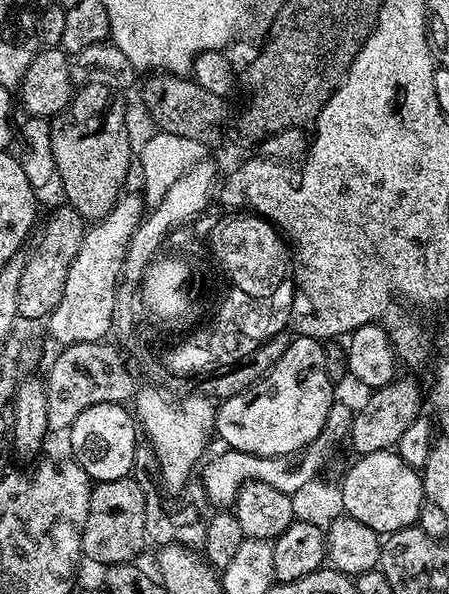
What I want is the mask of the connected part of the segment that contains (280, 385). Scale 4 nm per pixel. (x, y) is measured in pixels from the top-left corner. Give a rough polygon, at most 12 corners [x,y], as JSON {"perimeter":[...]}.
{"perimeter":[[287,342],[270,371],[217,404],[227,448],[287,455],[332,402],[321,342]]}

